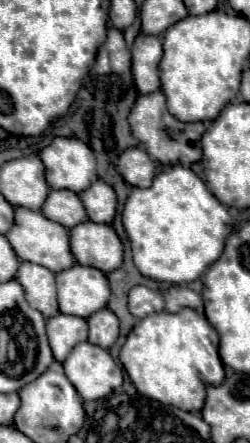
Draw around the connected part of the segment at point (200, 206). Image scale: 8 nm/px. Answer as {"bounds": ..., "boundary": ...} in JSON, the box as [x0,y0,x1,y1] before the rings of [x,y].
{"bounds":[123,166,231,284],"boundary":[[[173,166],[153,178],[151,188],[133,188],[127,198],[127,208],[123,208],[123,226],[133,250],[133,262],[141,276],[171,282],[187,284],[197,280],[219,256],[225,244],[225,238],[231,234],[231,214],[225,204],[221,204],[205,186],[205,182],[191,170],[183,166]]]}

